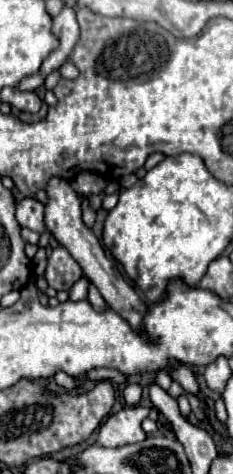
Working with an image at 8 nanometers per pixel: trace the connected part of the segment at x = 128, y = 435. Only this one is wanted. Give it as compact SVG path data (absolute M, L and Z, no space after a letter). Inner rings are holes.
M140 405L126 406L120 412L108 416L108 420L100 426L98 444L106 448L118 448L146 440L148 434L142 430L142 420L148 417L149 412L150 409Z

